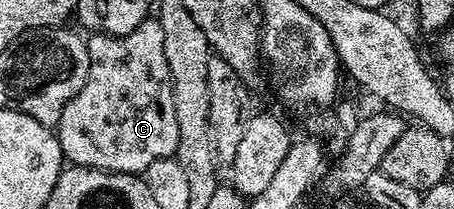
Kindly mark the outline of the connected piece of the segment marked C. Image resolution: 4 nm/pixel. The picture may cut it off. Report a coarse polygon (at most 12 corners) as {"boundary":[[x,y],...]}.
{"boundary":[[162,24],[87,39],[54,130],[74,166],[143,175],[178,148]]}

